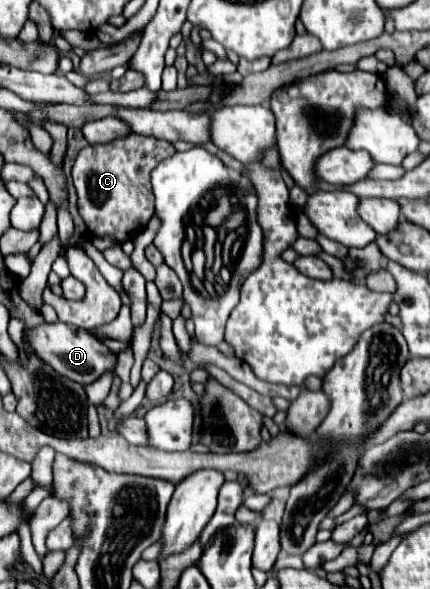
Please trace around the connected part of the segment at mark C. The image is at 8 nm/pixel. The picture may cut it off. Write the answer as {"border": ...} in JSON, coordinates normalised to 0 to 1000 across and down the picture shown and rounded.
{"border":[[[300,228],[281,238],[263,238],[258,244],[221,244],[221,248],[202,248],[184,258],[174,282],[170,282],[170,309],[179,319],[179,350],[184,350],[184,363],[202,384],[202,394],[212,394],[216,401],[249,401],[258,397],[258,404],[267,404],[272,414],[286,414],[295,407],[309,407],[347,377],[351,363],[360,360],[360,333],[351,323],[351,292],[356,285],[398,268],[407,261],[407,248],[388,238],[370,238],[356,231],[323,231],[323,228]]]}

